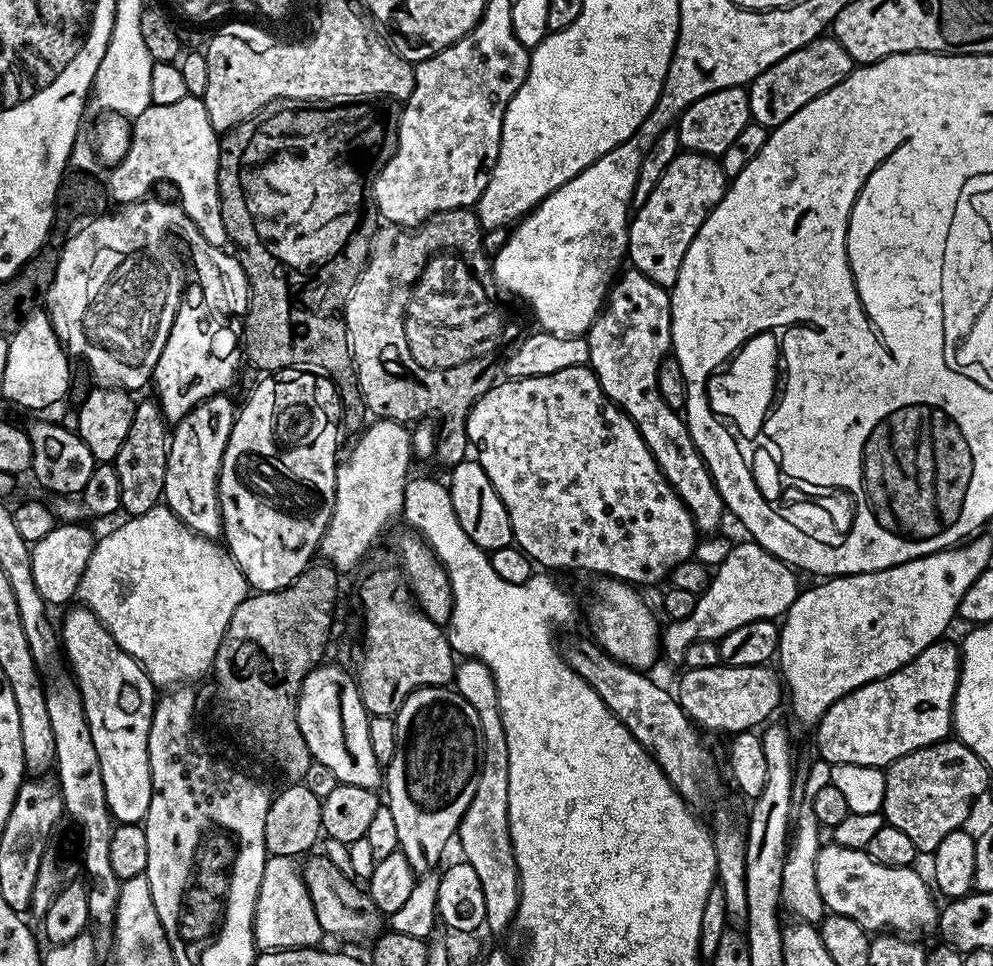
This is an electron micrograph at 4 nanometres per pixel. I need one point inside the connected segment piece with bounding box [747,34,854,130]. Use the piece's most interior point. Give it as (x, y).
(783, 89)

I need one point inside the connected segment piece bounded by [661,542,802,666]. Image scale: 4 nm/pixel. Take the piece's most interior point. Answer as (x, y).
(751, 584)

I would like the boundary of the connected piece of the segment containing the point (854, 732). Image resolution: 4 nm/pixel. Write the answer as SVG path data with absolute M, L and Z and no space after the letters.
M944 638L935 640L926 646L926 650L922 650L922 654L918 654L894 674L878 678L829 706L814 728L819 759L830 765L853 764L887 769L888 765L914 750L949 739L953 731L952 703L960 677L960 649L955 643L947 644L946 641Z

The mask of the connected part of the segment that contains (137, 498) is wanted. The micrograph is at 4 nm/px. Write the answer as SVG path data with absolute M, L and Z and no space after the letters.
M140 400L132 415L132 425L114 461L122 489L121 509L129 517L146 514L146 510L161 503L166 482L170 424L163 420L164 412L152 400Z

